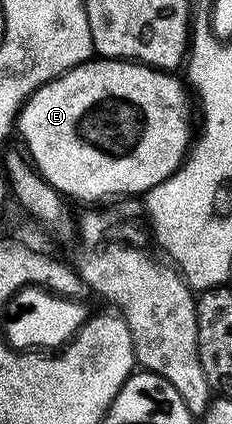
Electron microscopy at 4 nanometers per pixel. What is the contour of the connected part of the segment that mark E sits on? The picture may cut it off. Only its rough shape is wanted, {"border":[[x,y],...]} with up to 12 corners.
{"border":[[88,60],[27,97],[67,200],[146,195],[193,145],[184,79]]}

